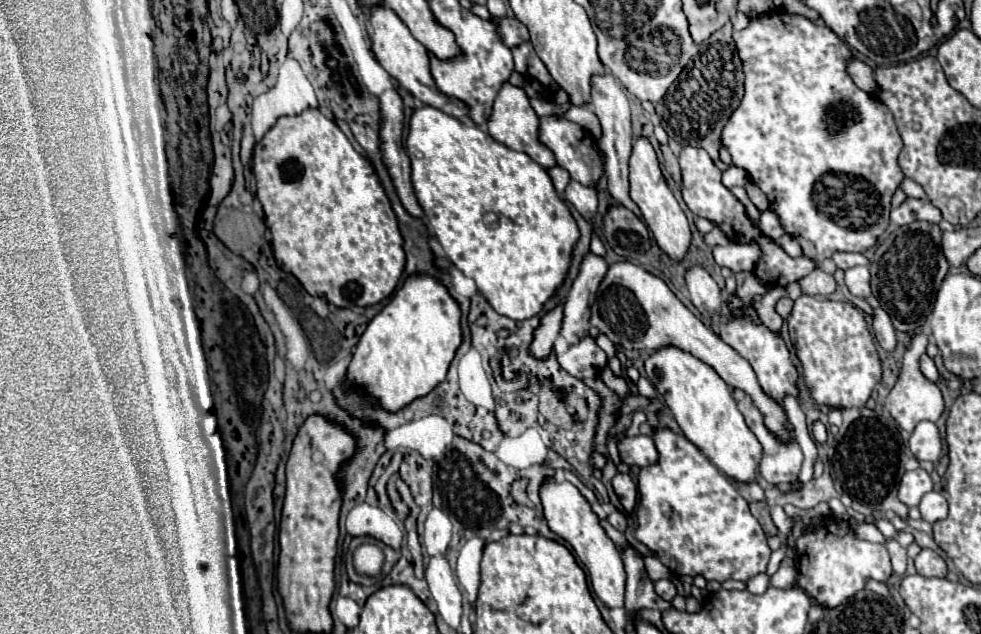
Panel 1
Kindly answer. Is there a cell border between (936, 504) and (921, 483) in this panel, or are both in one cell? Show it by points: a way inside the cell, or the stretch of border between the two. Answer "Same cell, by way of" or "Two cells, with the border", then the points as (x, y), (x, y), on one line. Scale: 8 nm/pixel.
Two cells, with the border (918, 506), (920, 504), (920, 501), (922, 500), (922, 497), (926, 493), (933, 491), (935, 488)

